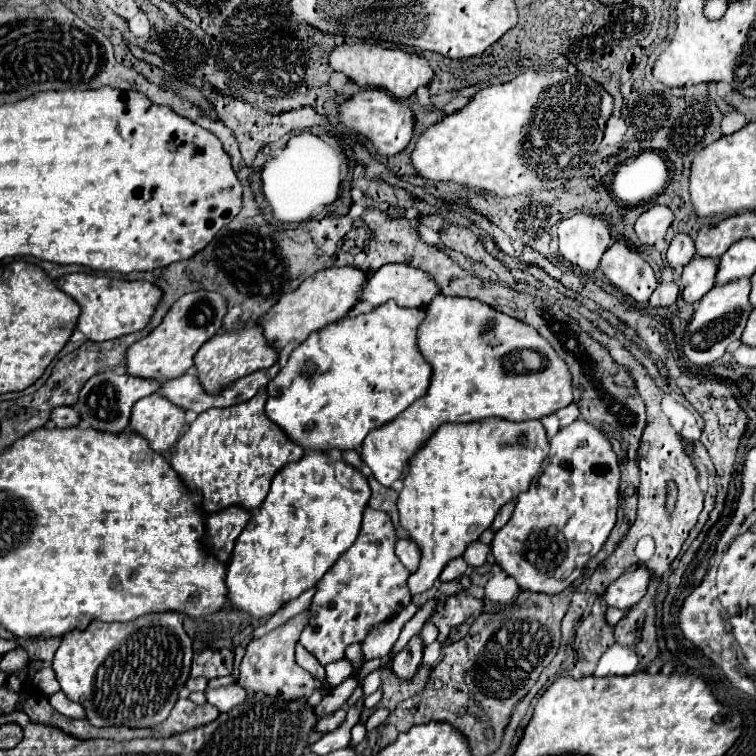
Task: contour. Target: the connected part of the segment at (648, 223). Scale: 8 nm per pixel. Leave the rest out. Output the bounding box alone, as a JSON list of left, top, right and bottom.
[634,206,674,246]

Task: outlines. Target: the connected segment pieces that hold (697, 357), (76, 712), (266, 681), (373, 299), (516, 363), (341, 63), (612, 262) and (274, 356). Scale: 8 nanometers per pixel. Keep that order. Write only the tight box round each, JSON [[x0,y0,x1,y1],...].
[[684,278,752,366],[50,692,86,718],[238,610,324,700],[360,264,438,308],[362,296,572,486],[330,44,432,100],[600,242,658,304],[194,326,278,394]]

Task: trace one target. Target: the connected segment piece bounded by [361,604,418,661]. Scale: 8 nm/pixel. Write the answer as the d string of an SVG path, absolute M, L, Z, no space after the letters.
M410 604L410 606L406 606L398 616L392 616L392 620L386 620L386 622L374 626L372 632L368 634L368 638L361 644L365 660L368 661L378 658L378 656L384 658L384 656L390 652L392 644L398 640L398 634L400 634L400 630L402 630L402 626L404 626L416 612L418 612L418 608L416 608L414 604Z

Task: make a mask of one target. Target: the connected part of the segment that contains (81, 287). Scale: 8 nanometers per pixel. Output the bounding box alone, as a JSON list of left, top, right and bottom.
[58,272,160,342]

